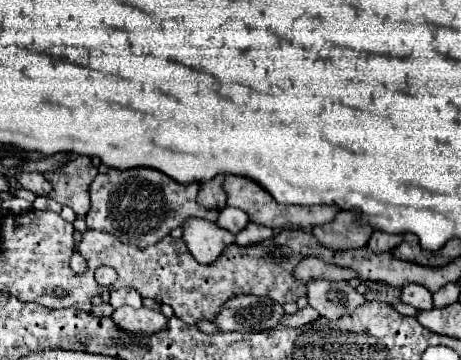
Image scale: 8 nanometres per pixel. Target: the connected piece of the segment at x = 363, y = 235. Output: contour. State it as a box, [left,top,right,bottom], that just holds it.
[313,212,373,250]

